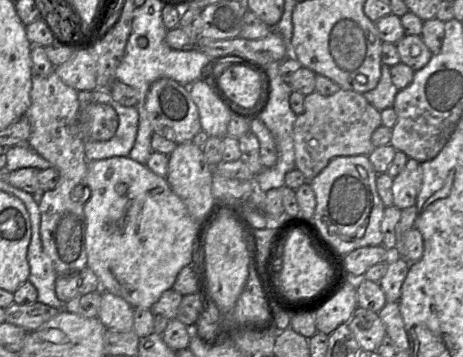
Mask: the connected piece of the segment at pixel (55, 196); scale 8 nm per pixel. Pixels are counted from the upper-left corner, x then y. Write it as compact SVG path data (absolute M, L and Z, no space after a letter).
M54 71L46 77L32 76L30 106L24 114L31 125L27 145L59 173L55 188L38 196L41 242L57 275L72 274L87 266L83 207L90 190L85 187L88 161L79 132L79 107L78 91L66 85Z

